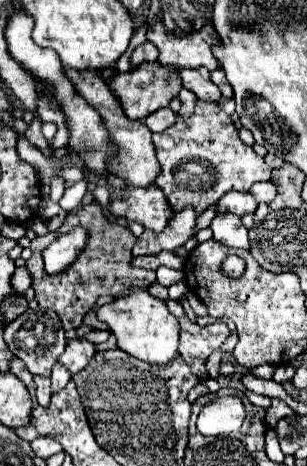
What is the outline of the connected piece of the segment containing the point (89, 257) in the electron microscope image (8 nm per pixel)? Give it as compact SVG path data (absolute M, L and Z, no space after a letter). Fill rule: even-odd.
M89 204L89 206L83 206L81 212L69 212L63 226L59 228L59 232L55 230L55 232L49 232L45 236L37 236L31 242L33 256L31 256L31 260L27 260L25 268L29 270L29 274L33 278L33 290L35 290L35 298L39 302L39 306L53 310L61 318L61 326L65 330L71 330L73 326L81 324L81 318L87 312L93 310L99 296L119 298L119 296L129 294L133 288L151 286L155 282L155 272L131 268L131 264L129 264L133 258L131 248L133 248L135 240L137 238L125 226L107 220L101 204ZM75 226L83 226L89 230L91 236L89 236L87 248L79 254L77 262L69 268L69 272L43 278L43 260L41 260L43 248L47 248L59 234L65 234L65 232L73 230Z

